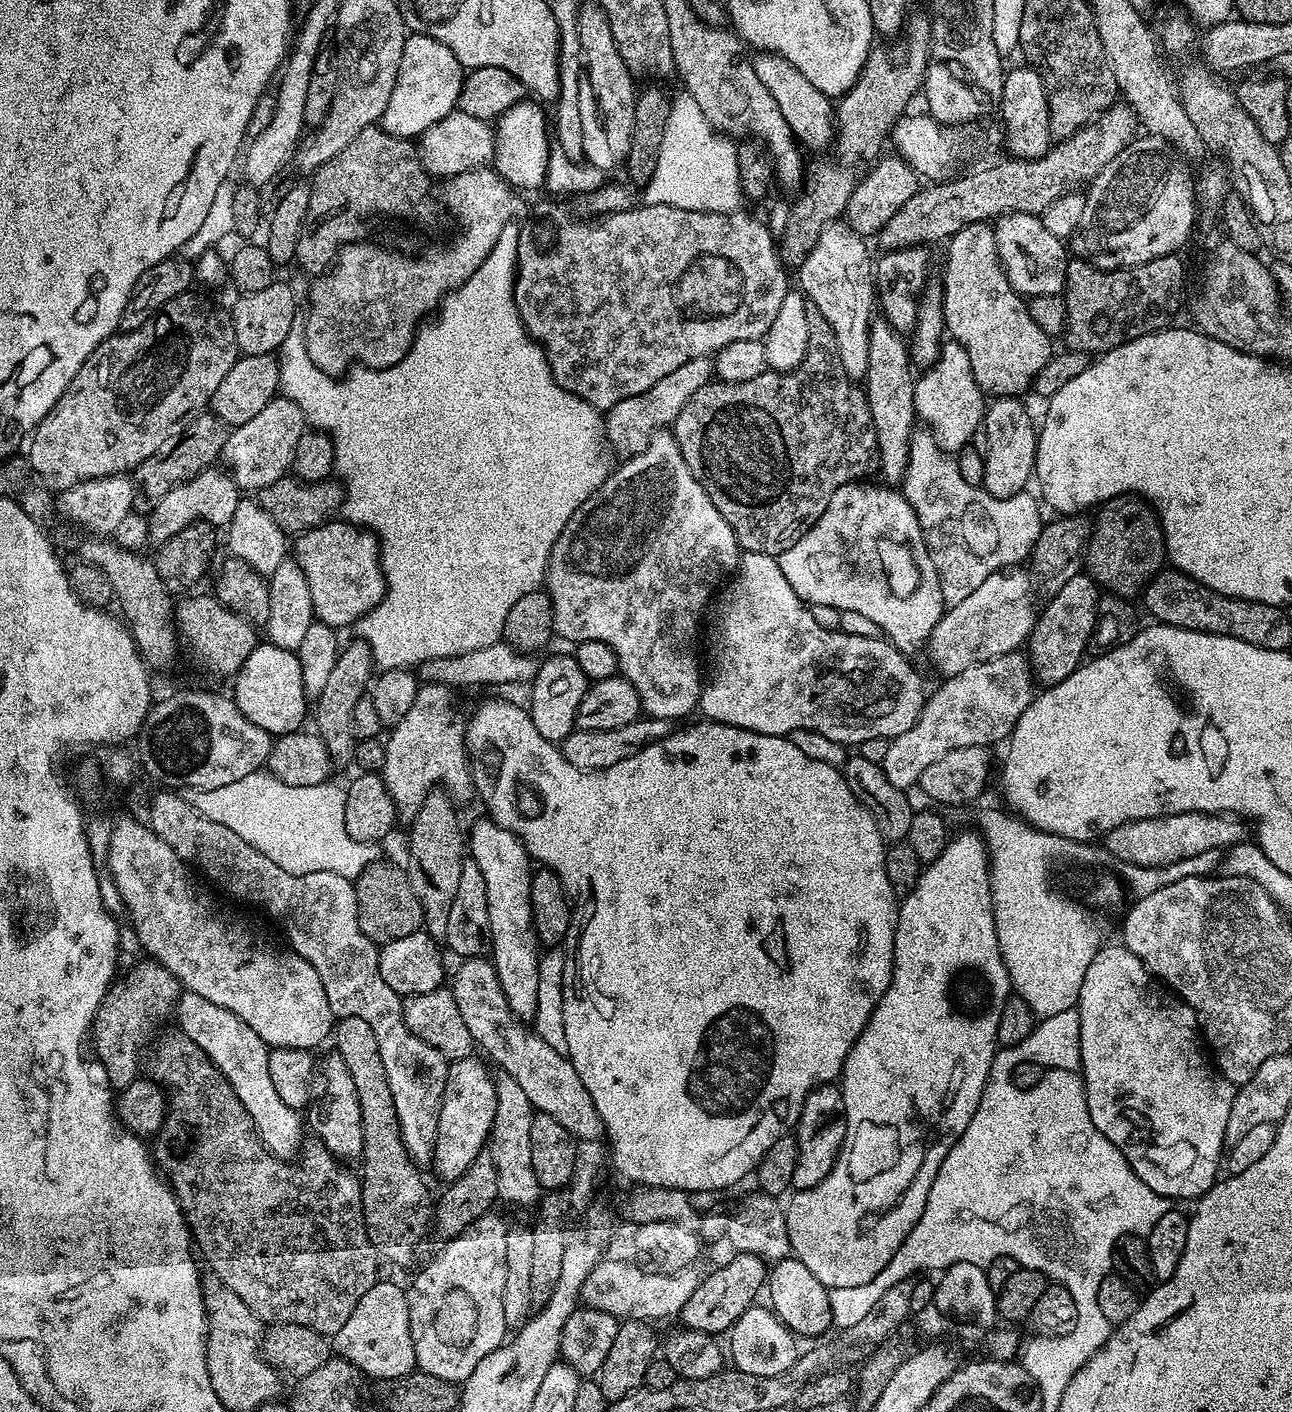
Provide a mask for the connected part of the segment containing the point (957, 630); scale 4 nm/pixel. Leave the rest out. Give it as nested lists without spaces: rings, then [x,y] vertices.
[[[1020,570],[990,574],[974,594],[951,605],[941,615],[926,645],[926,653],[941,677],[962,674],[962,670],[970,670],[970,666],[978,666],[978,662],[990,662],[990,658],[1010,654],[1027,641],[1036,624],[1038,604],[1032,601],[1033,577],[1027,571],[1016,571]]]

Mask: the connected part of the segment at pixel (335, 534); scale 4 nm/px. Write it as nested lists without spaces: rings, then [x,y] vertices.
[[[336,518],[322,525],[312,528],[308,532],[301,532],[294,540],[294,558],[298,566],[302,566],[302,574],[306,576],[306,583],[310,585],[310,598],[314,602],[314,614],[321,624],[337,630],[343,630],[355,625],[384,597],[384,571],[380,569],[380,543],[376,541],[374,533],[367,528],[357,528],[343,519]]]

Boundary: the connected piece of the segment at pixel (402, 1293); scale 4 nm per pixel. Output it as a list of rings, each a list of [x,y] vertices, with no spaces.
[[[384,1278],[377,1279],[376,1284],[362,1294],[358,1306],[354,1306],[354,1314],[346,1318],[342,1330],[331,1337],[330,1344],[339,1359],[351,1362],[365,1377],[391,1382],[417,1371],[407,1291]]]

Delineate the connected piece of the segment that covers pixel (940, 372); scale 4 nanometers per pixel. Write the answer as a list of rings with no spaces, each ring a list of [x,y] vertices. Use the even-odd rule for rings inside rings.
[[[949,339],[940,345],[940,357],[927,365],[915,381],[914,406],[916,415],[925,420],[927,431],[946,453],[961,452],[971,442],[971,435],[982,427],[986,411],[986,396],[978,382],[974,382],[974,370],[970,370],[970,358],[959,342]]]

